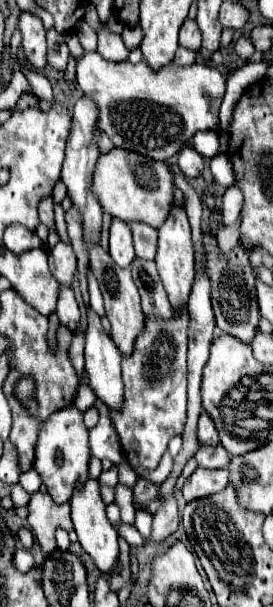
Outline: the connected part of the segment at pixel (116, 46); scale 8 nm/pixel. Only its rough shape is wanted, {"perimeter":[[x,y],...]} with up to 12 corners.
{"perimeter":[[101,26],[99,52],[111,62],[127,60],[121,34]]}

